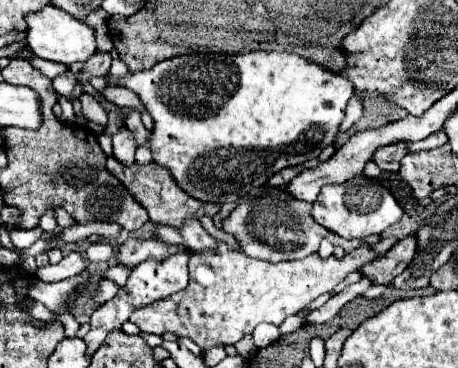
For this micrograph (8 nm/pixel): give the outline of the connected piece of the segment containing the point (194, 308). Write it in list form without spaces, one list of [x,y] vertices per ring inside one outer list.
[[[218,242],[218,252],[190,254],[188,288],[136,310],[130,316],[130,322],[134,322],[140,332],[158,336],[172,332],[178,338],[190,338],[202,350],[212,346],[226,348],[246,334],[252,334],[260,322],[282,324],[286,316],[300,312],[320,294],[334,292],[346,274],[356,272],[374,258],[376,252],[368,244],[362,244],[346,254],[344,260],[336,260],[334,256],[322,260],[318,254],[312,254],[304,260],[272,264],[250,258],[242,250],[228,250],[226,244]]]

